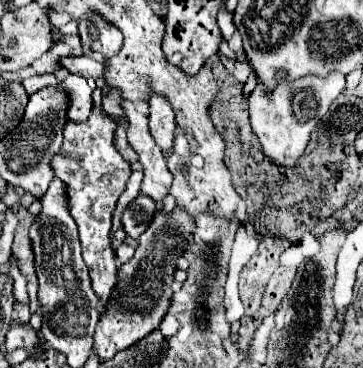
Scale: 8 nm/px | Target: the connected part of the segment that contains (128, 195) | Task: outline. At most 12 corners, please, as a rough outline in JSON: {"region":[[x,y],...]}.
{"region":[[133,171],[120,196],[110,232],[121,226],[121,216],[140,194],[144,173]]}

